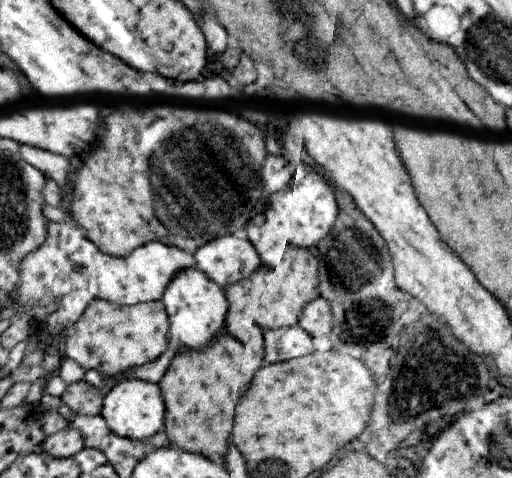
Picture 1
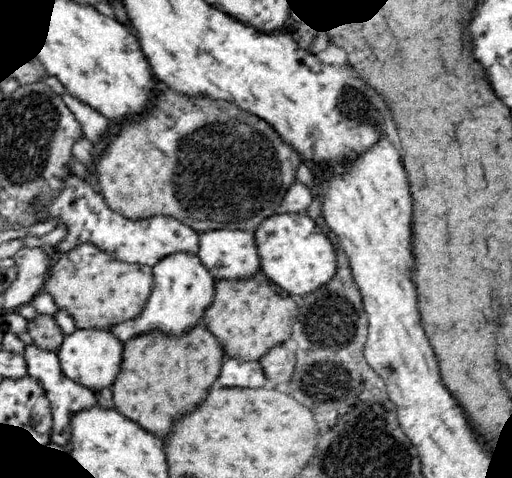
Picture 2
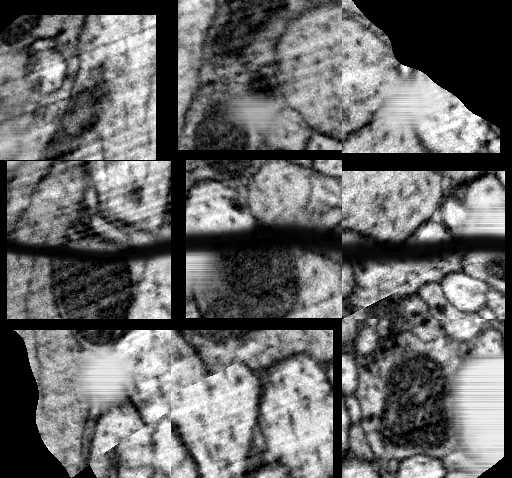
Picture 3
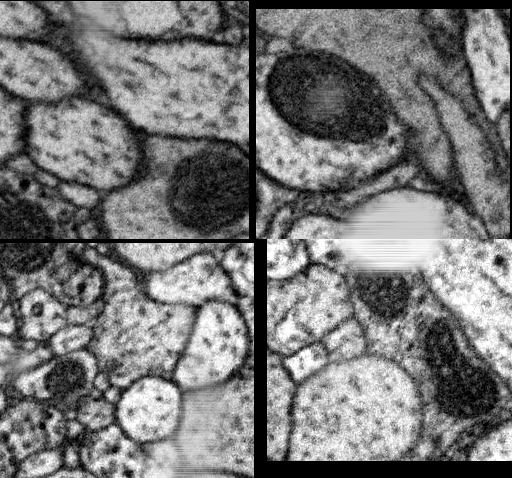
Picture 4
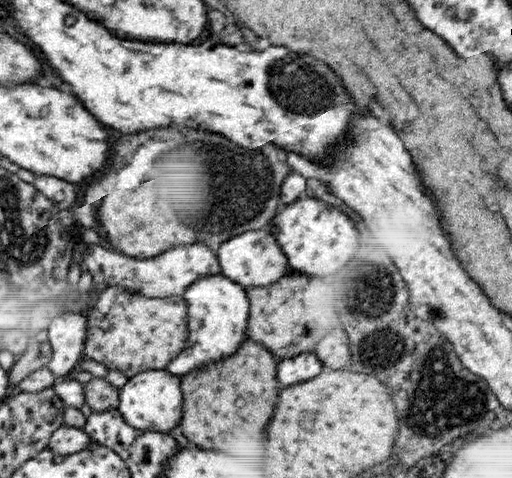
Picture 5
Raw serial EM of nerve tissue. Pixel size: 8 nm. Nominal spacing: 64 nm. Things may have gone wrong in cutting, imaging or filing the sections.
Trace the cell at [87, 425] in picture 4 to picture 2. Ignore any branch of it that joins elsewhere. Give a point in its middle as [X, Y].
[42, 330]

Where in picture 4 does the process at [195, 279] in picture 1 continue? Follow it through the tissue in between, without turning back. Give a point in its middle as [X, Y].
[217, 346]

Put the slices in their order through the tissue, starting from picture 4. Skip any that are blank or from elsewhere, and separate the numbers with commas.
4, 3, 5, 2, 1

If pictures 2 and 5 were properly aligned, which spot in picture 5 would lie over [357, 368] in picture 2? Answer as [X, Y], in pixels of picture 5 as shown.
[405, 323]

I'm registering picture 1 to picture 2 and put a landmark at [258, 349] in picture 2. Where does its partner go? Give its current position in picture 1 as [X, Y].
[296, 316]

